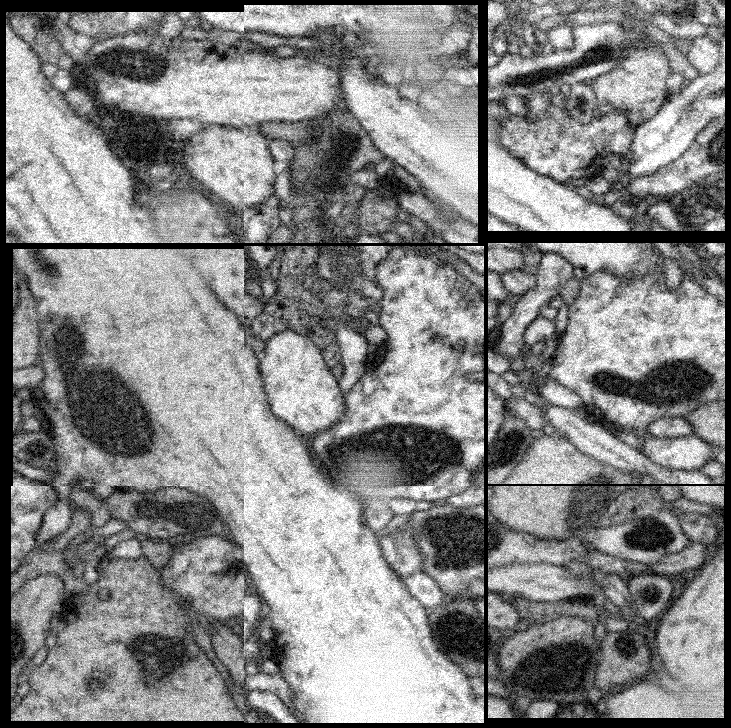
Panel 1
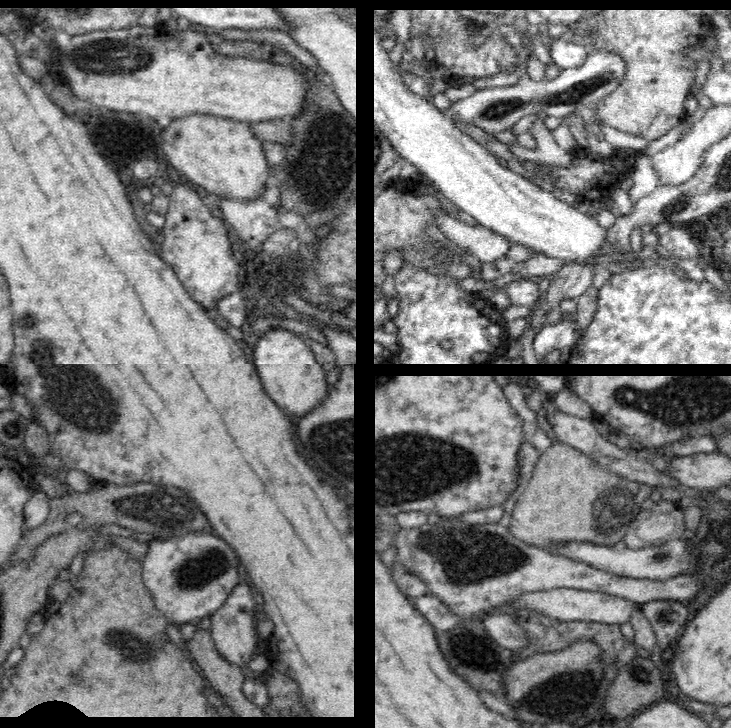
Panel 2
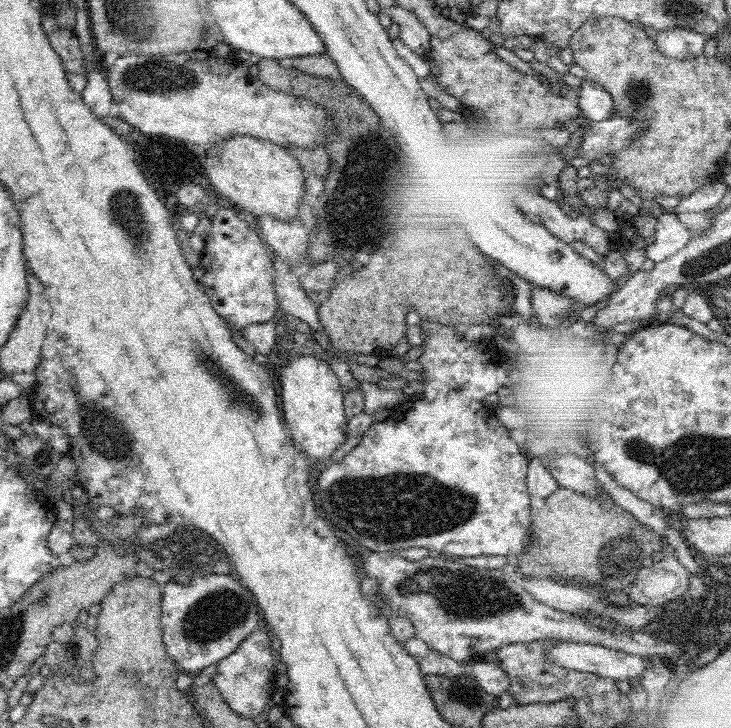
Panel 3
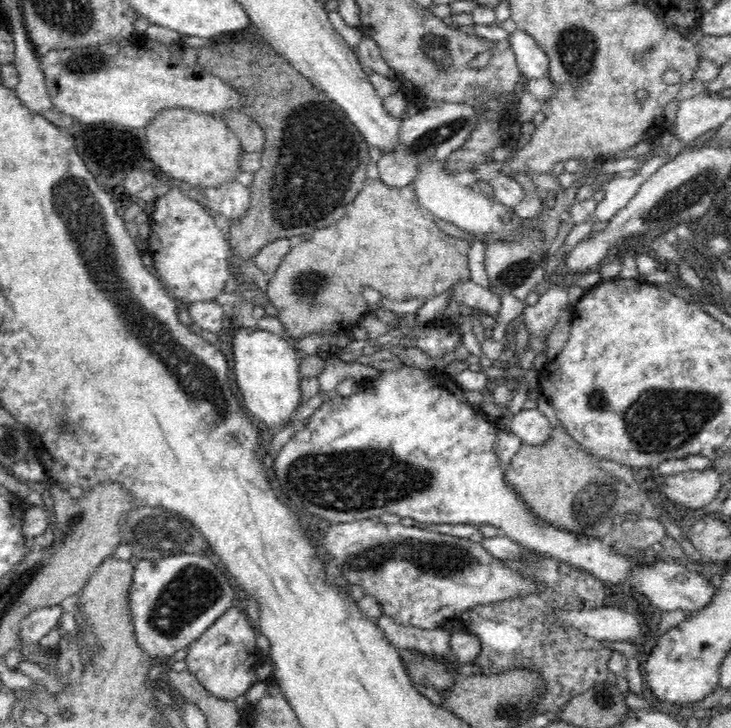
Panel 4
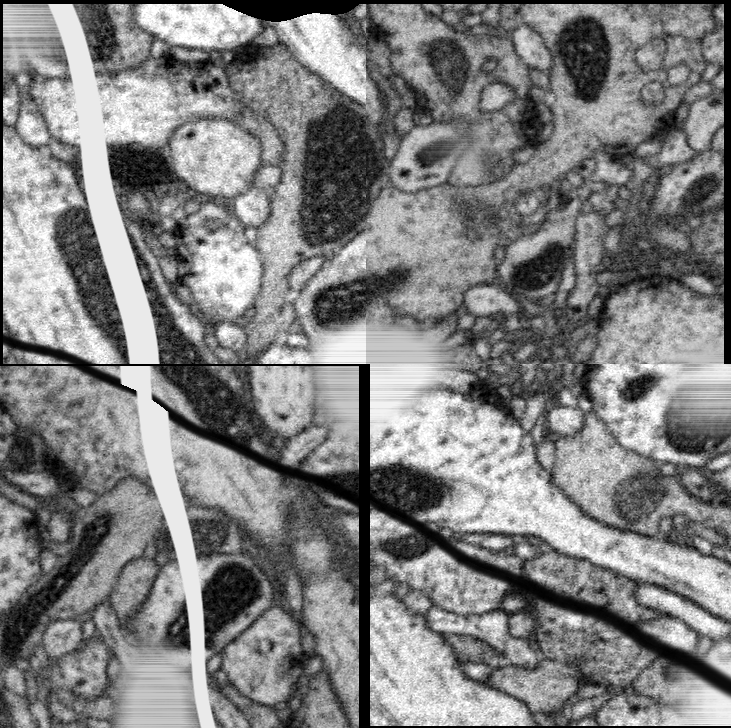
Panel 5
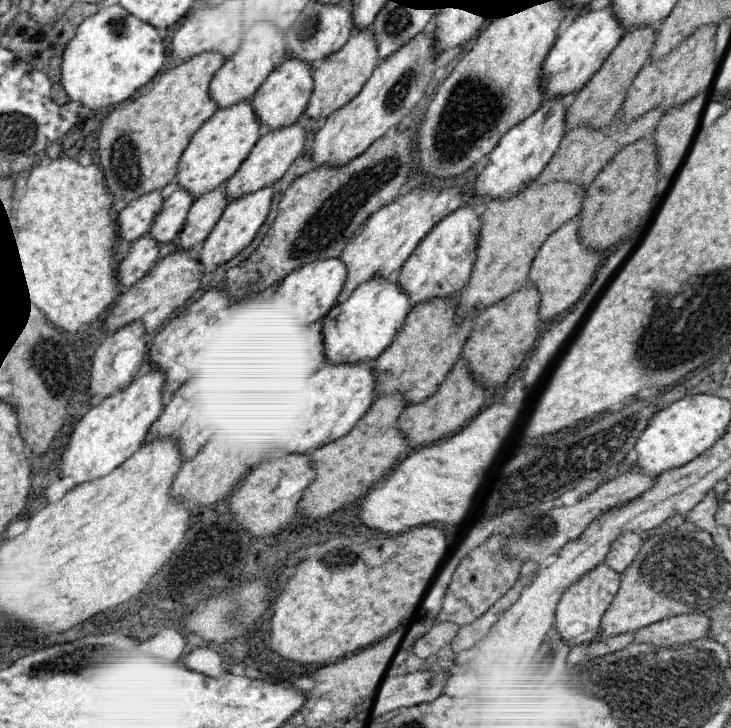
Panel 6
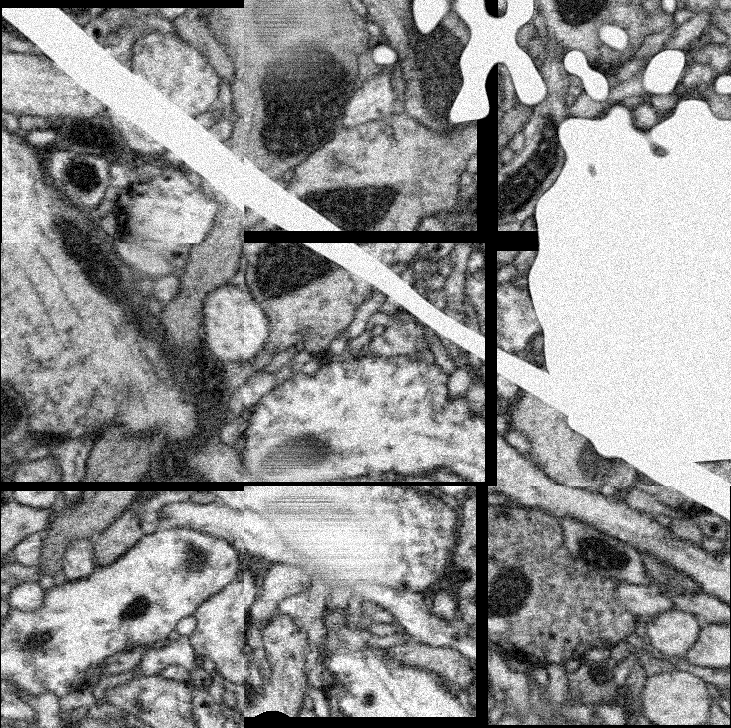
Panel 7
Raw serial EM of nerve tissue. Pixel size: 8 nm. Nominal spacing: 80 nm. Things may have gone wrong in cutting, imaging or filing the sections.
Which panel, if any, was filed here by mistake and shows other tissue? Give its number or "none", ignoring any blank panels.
6

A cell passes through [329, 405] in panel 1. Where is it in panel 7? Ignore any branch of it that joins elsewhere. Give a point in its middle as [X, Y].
[238, 326]

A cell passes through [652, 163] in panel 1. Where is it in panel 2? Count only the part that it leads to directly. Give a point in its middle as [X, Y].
[675, 165]

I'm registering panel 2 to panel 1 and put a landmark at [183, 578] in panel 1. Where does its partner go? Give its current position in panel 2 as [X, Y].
[161, 575]

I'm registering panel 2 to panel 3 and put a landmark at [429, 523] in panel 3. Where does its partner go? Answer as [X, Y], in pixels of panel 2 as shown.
[426, 484]

